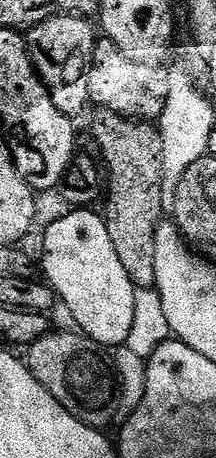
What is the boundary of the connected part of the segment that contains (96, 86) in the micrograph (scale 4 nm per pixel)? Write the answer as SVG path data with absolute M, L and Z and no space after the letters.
M97 40L90 67L89 102L97 110L131 117L133 121L159 122L162 111L166 111L166 99L170 99L170 83L173 74L164 70L163 64L138 63L122 51L114 42Z

